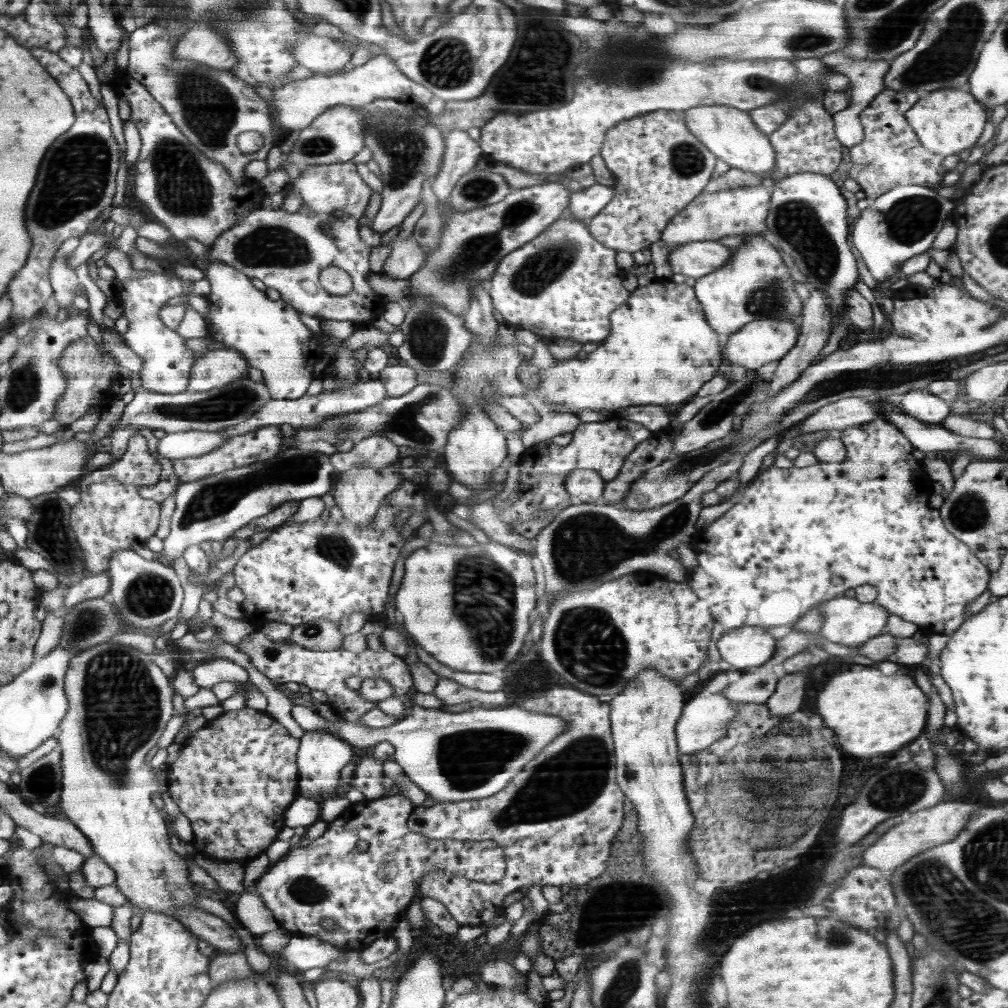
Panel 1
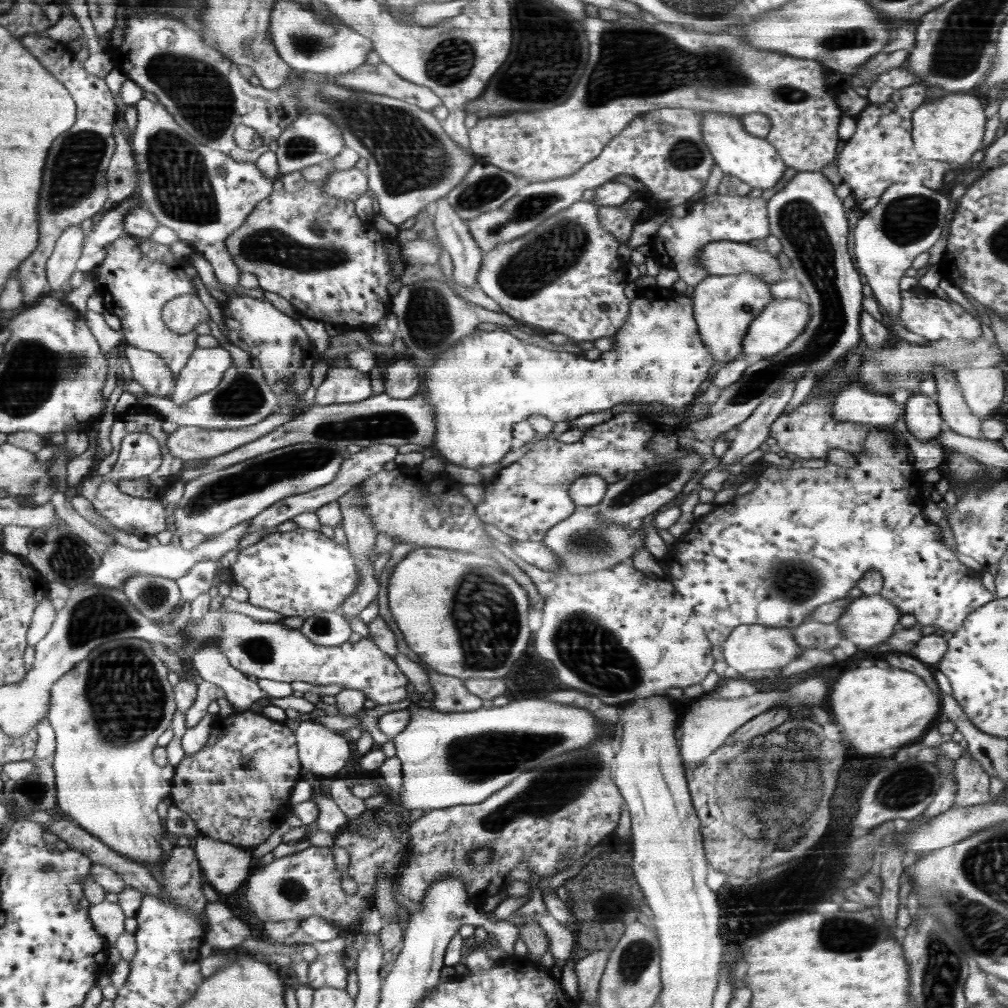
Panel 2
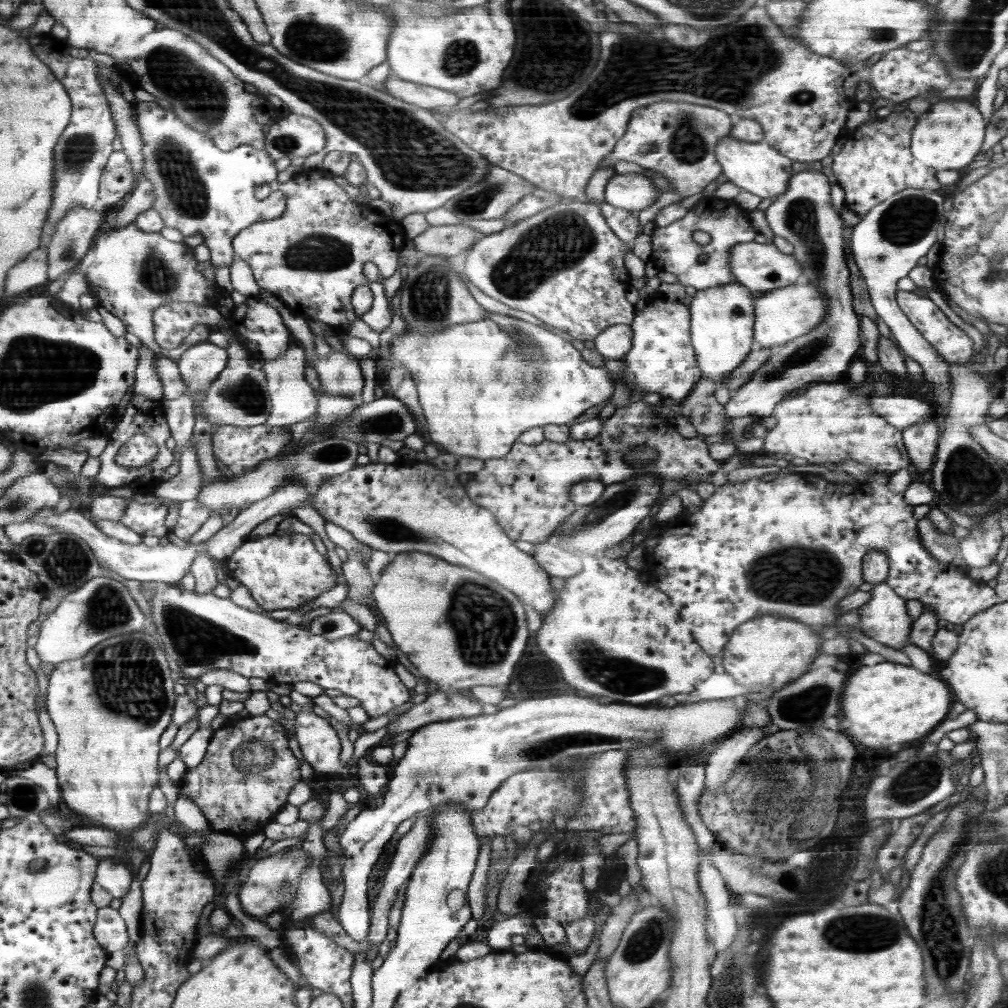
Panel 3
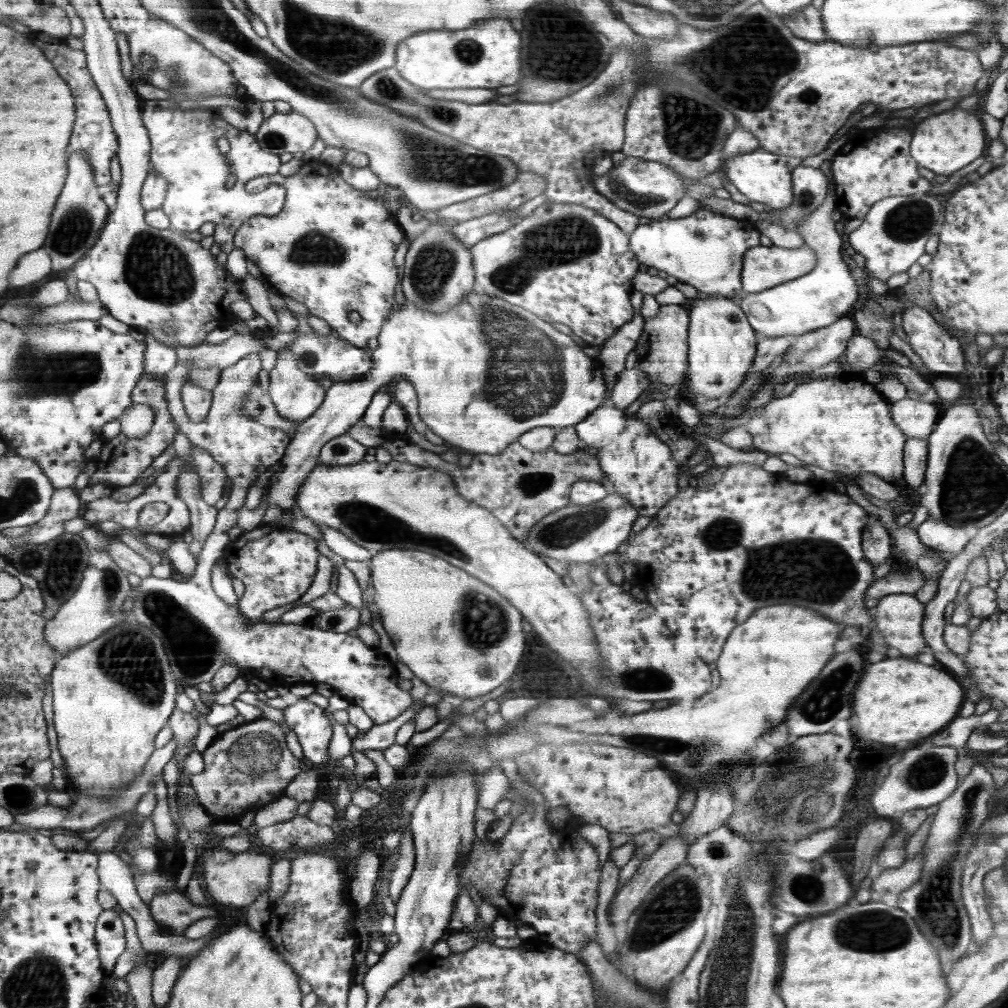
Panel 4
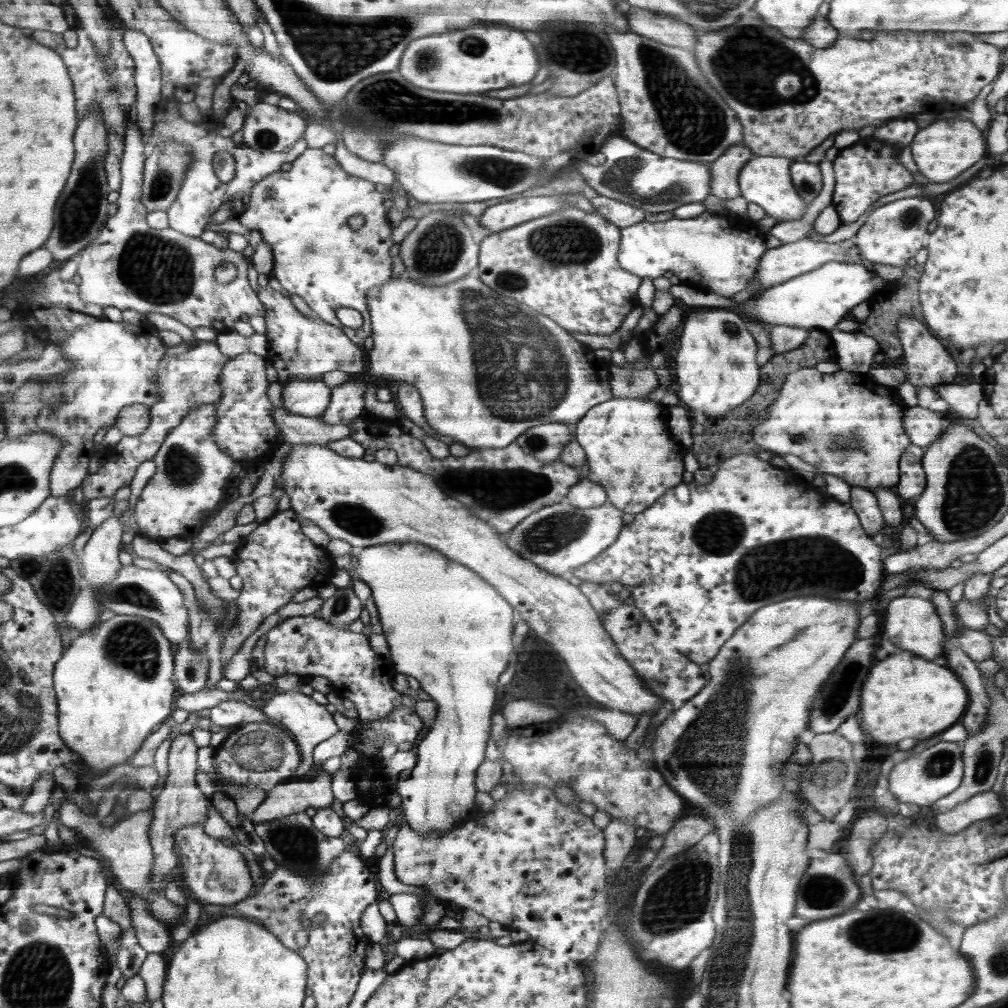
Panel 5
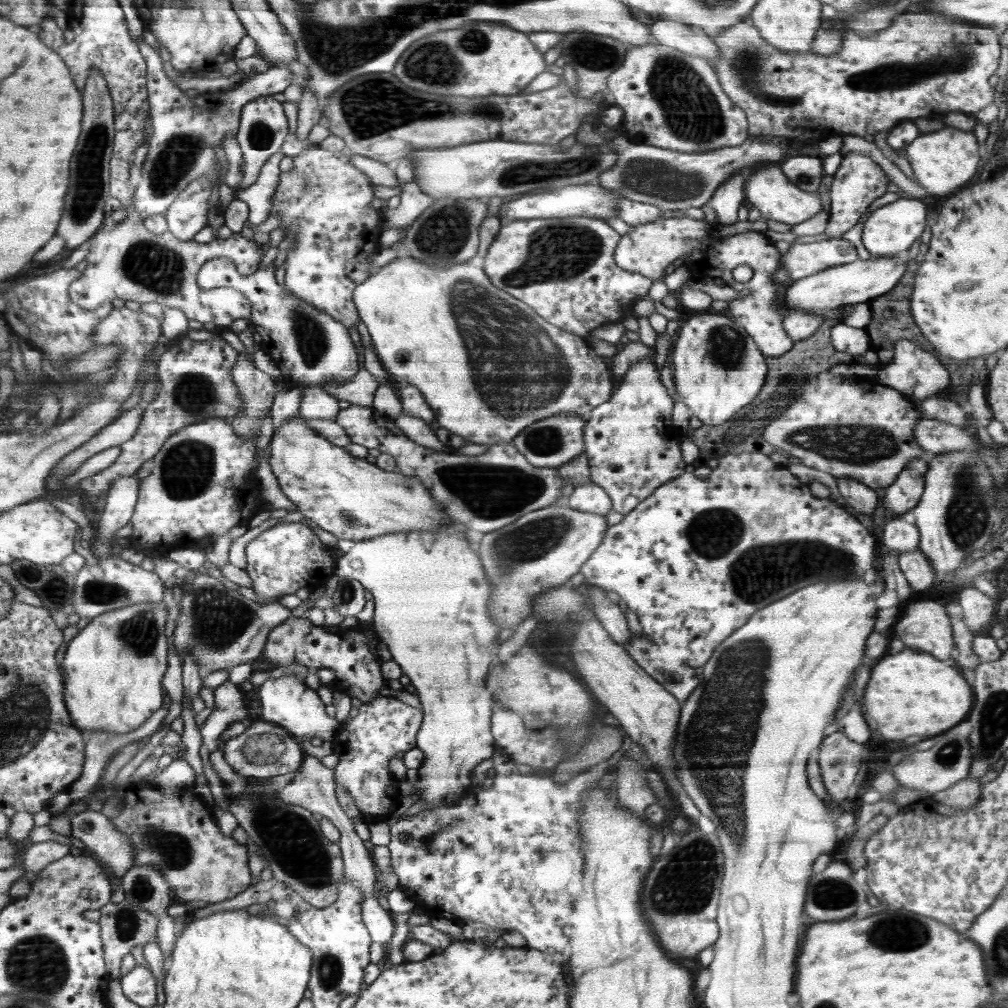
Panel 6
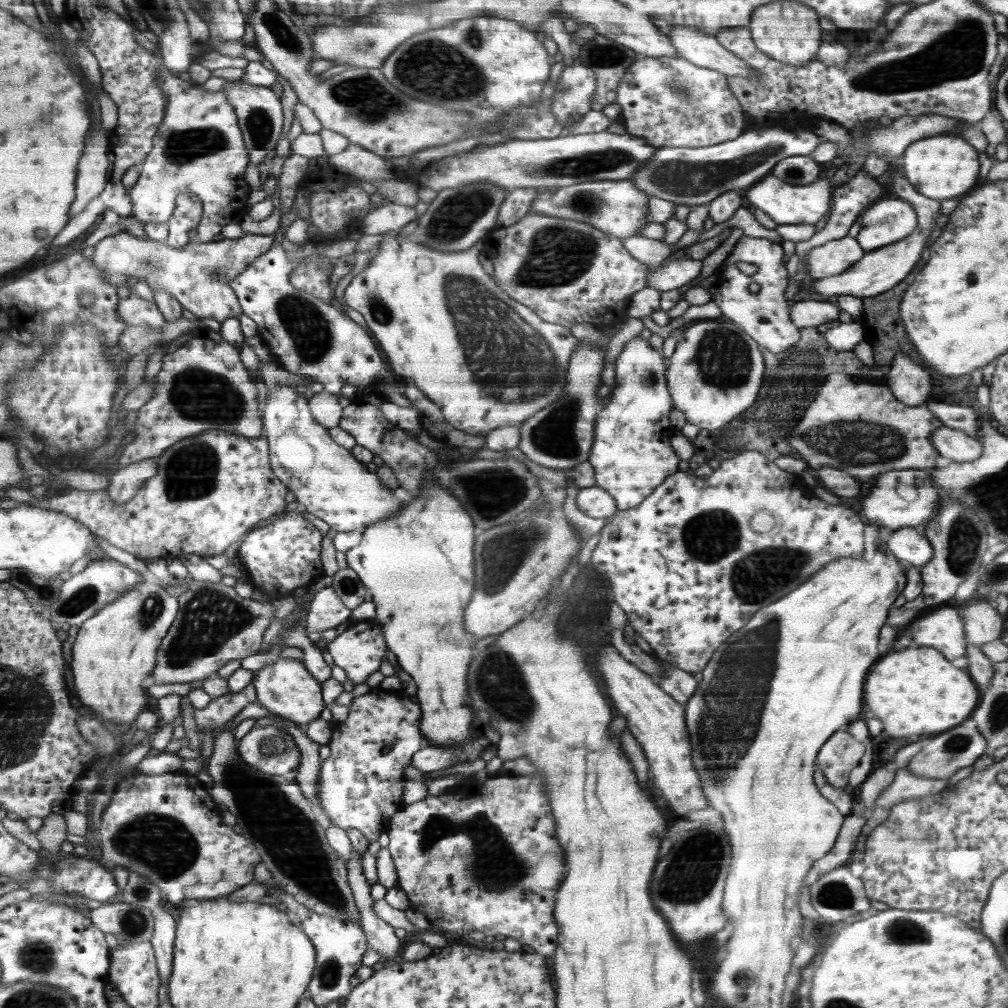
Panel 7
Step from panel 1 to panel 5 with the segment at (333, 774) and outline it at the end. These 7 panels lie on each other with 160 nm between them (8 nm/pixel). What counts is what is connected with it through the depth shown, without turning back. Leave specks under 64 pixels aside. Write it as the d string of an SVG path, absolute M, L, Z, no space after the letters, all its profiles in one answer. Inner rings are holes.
M266 688L266 696L264 698L266 703L260 708L262 714L269 716L274 721L280 721L288 732L292 733L294 738L297 739L301 754L304 755L301 768L297 769L295 774L296 780L299 780L302 776L307 776L313 765L312 751L314 751L314 748L320 742L324 742L323 740L328 740L328 738L334 736L338 732L338 726L332 720L332 713L328 712L324 705L314 702L310 695L300 694L300 692L294 692L293 690L283 692Z

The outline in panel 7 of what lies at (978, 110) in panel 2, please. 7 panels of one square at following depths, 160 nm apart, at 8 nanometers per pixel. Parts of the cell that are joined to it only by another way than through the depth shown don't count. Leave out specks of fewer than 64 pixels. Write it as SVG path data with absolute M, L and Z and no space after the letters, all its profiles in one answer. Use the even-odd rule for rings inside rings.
M956 134L934 136L922 142L914 142L910 150L905 150L902 160L904 165L900 169L903 170L904 176L928 198L948 200L960 196L970 188L974 188L978 180L978 168L980 168L978 152L966 142L966 139Z

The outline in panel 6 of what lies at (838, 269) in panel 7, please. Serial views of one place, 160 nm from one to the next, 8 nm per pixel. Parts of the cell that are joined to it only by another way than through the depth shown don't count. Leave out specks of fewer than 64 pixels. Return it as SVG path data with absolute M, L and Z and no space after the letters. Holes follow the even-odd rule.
M842 238L823 239L812 243L792 243L780 267L792 280L820 273L821 270L858 261L856 246Z

